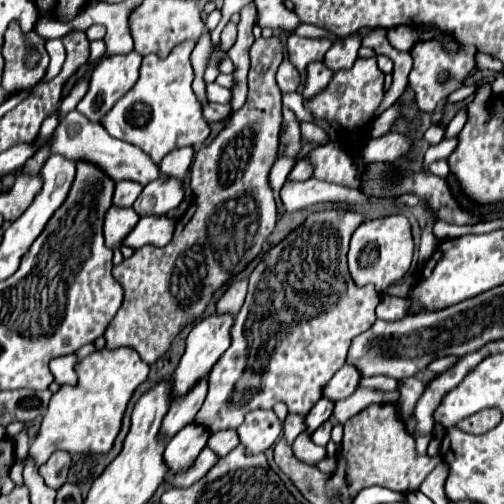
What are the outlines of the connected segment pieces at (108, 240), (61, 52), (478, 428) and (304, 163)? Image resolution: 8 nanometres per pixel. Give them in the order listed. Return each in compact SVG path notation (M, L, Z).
M109 207L105 213L105 223L103 223L103 235L105 235L105 245L109 249L121 247L123 237L131 233L135 227L135 221L139 221L139 215L129 207L129 209L119 209L119 207Z
M47 41L47 53L49 54L50 61L45 73L45 79L53 79L55 75L59 75L61 67L63 67L63 61L65 61L65 47L63 47L63 41Z
M483 409L467 419L463 419L457 427L465 433L471 433L471 435L481 435L481 433L487 433L491 431L493 427L499 425L499 419L501 419L501 411L499 409Z
M301 159L293 171L289 173L289 179L311 179L313 177L313 163L309 159Z

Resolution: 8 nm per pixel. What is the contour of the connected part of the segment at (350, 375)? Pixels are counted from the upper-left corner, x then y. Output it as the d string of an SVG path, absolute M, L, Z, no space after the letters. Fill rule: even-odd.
M345 363L345 365L333 375L333 379L329 381L329 385L325 387L325 397L331 397L333 401L339 401L339 399L343 399L343 397L349 397L349 395L357 389L359 381L361 381L359 369L353 367L353 365L349 365L349 363Z

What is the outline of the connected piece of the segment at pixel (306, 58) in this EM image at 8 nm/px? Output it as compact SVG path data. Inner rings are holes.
M291 35L287 41L287 51L289 51L289 61L297 67L301 73L301 85L297 87L297 93L303 93L305 79L307 79L307 65L313 61L323 61L327 49L333 45L331 39L311 39L311 37L299 37Z

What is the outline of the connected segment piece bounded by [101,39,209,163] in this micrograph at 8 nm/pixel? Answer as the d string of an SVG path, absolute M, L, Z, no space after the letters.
M197 39L183 41L165 59L155 55L143 57L139 81L101 119L101 125L111 137L139 147L153 163L161 163L161 159L173 149L199 145L209 135L209 125L201 115L201 103L191 89L195 73L189 55L195 45Z

